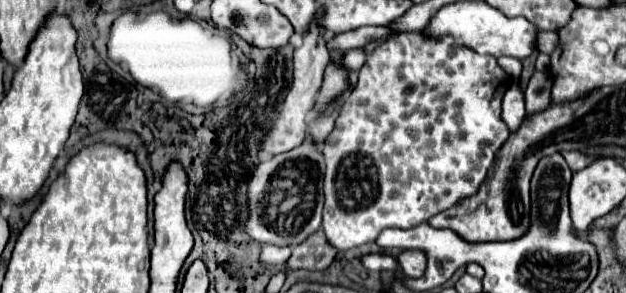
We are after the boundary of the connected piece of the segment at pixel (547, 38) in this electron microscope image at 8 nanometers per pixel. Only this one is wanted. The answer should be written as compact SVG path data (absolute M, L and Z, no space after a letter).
M542 31L542 33L538 33L538 51L540 53L552 53L554 51L554 47L556 47L556 41L558 41L558 35L556 33L550 33L550 31Z

